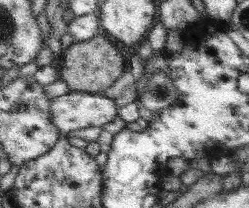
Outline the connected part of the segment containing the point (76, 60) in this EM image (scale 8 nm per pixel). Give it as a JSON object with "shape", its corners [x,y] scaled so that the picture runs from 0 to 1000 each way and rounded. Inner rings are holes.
{"shape":[[[406,159],[373,188],[337,202],[293,202],[253,236],[229,308],[233,341],[281,438],[406,447],[442,418],[502,327],[498,274],[466,216]]]}

